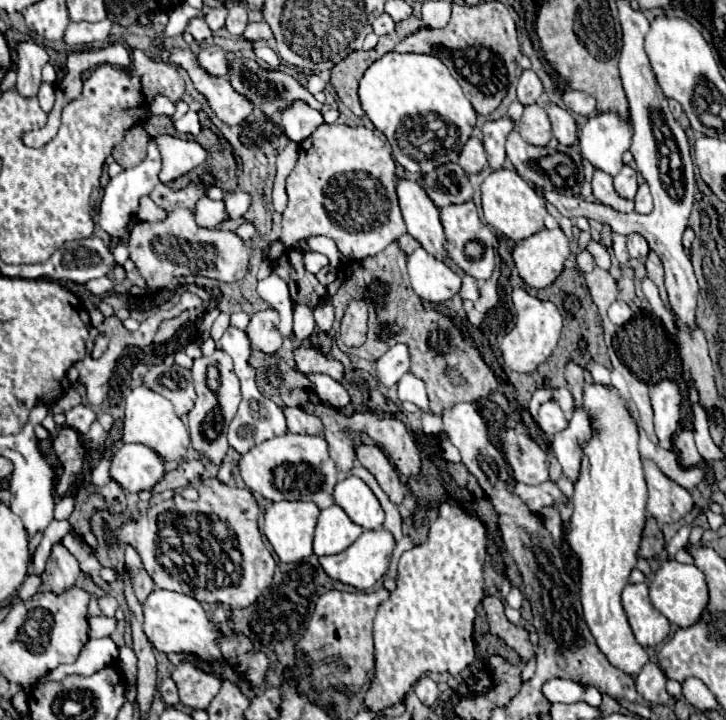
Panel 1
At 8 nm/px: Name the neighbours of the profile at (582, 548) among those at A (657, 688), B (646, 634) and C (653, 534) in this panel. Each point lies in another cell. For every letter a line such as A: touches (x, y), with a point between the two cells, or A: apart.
A: touches (642, 668)
B: touches (628, 620)
C: touches (641, 535)

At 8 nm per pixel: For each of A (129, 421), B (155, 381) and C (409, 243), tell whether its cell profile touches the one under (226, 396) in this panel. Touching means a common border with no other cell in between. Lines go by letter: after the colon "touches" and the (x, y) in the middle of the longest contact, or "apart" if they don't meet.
A: touches (188, 432)
B: touches (195, 393)
C: apart

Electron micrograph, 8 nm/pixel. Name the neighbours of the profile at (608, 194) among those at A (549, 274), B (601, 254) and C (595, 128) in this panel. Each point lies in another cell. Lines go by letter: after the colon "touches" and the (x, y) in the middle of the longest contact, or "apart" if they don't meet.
A: apart
B: apart
C: touches (605, 172)

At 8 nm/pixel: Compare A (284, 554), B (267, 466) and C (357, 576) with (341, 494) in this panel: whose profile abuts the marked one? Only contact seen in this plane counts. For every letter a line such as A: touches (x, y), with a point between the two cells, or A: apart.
A: apart
B: touches (334, 489)
C: touches (372, 530)

